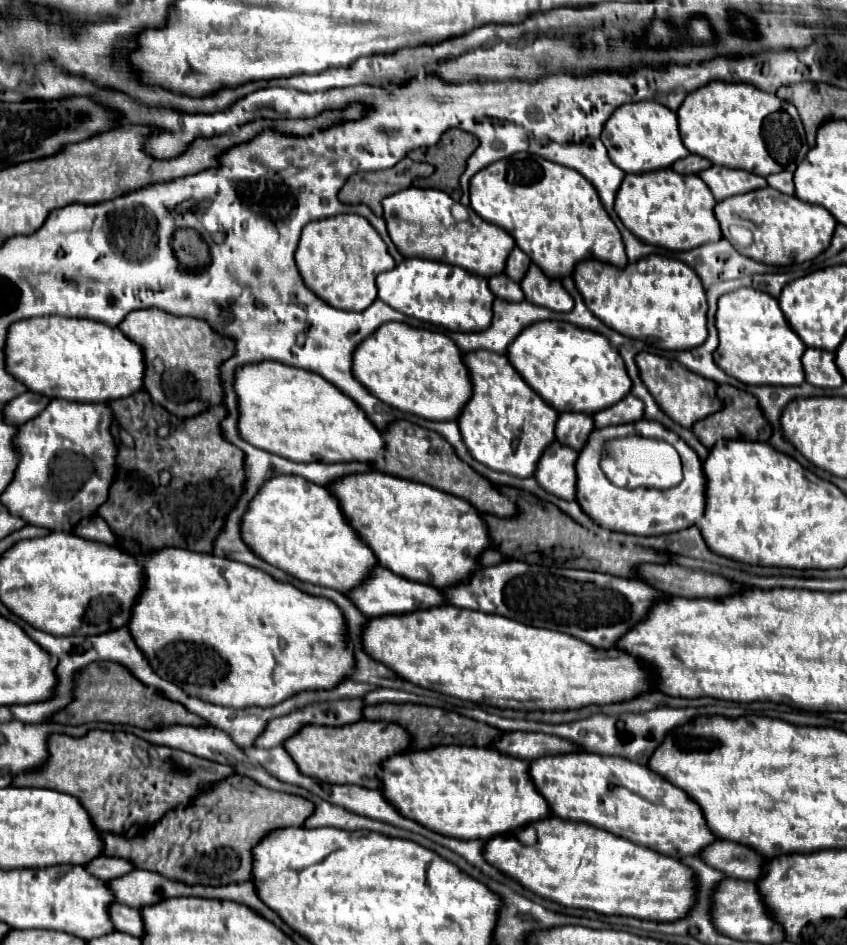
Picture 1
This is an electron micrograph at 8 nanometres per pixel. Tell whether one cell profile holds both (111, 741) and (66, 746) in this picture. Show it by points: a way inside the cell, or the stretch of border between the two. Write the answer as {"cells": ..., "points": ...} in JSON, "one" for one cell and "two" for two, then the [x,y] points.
{"cells":"one","points":[[89,741]]}

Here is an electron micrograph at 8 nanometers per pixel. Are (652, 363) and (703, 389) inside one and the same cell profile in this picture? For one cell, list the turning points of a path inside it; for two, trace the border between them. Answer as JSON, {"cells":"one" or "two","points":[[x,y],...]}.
{"cells":"one","points":[[660,361],[702,386]]}

